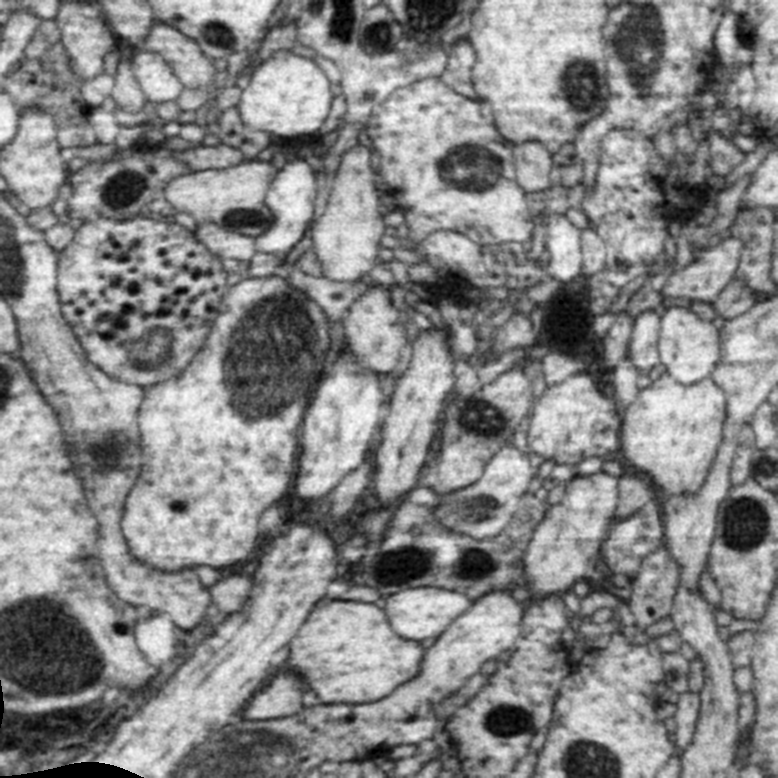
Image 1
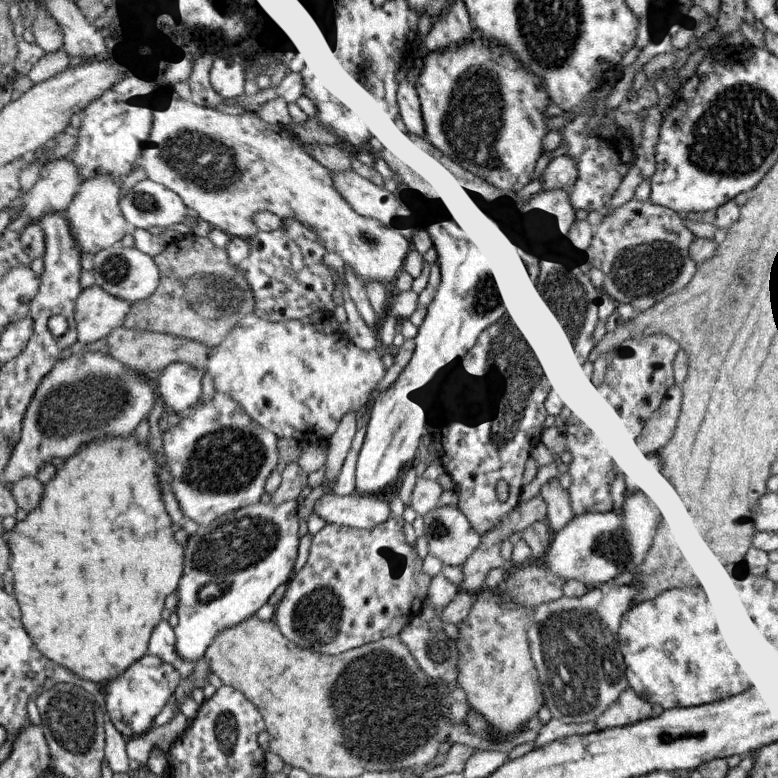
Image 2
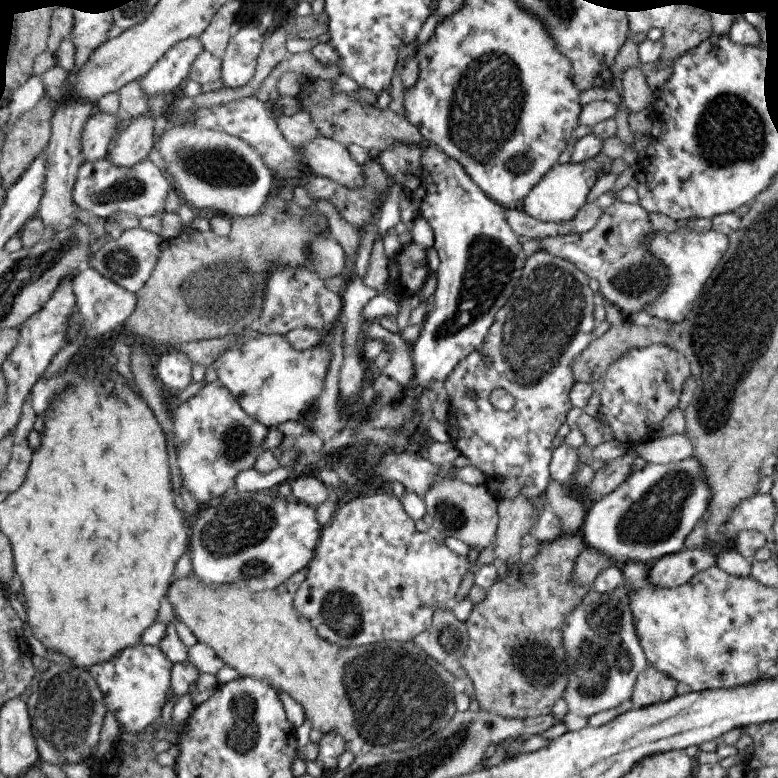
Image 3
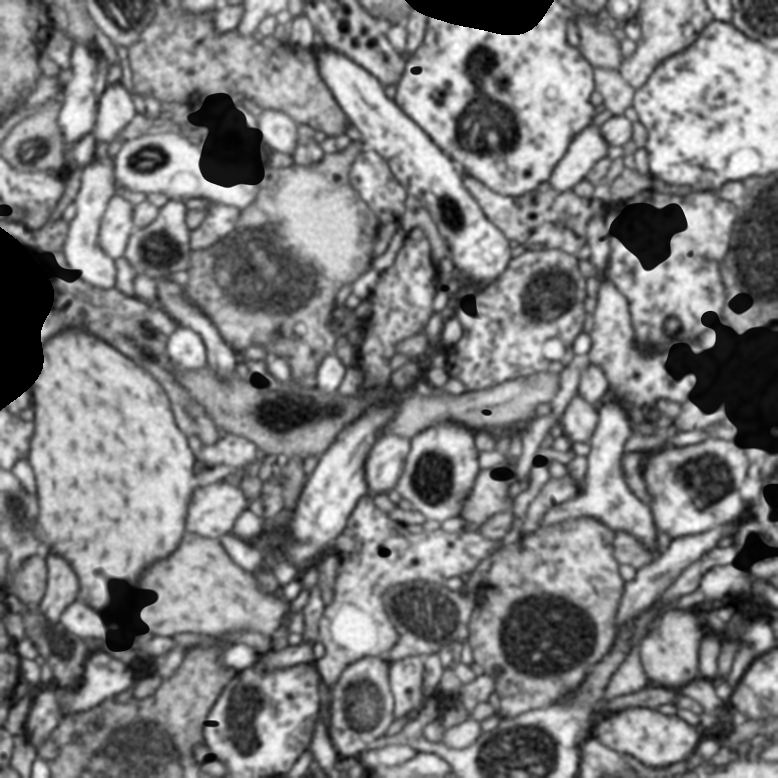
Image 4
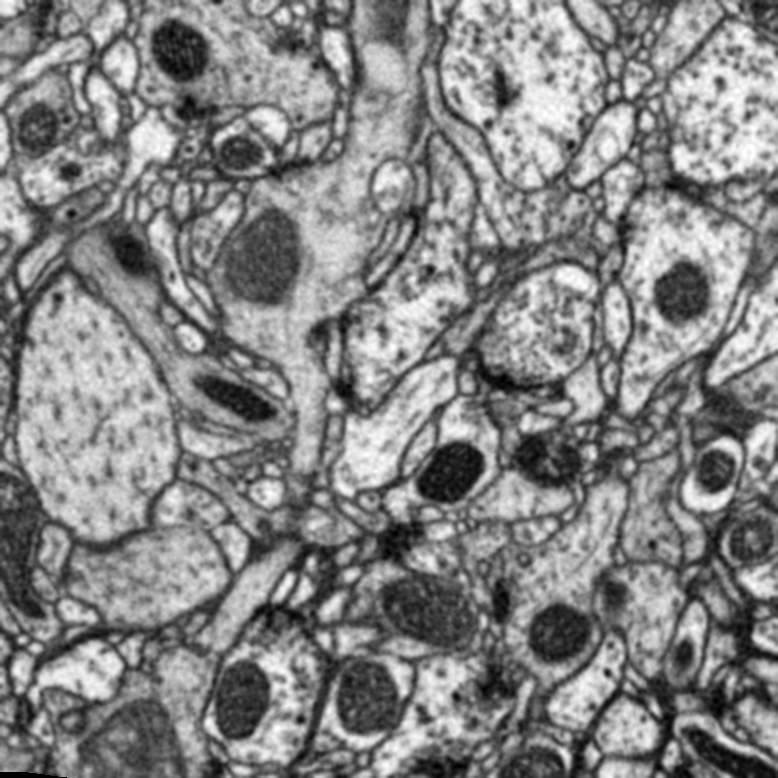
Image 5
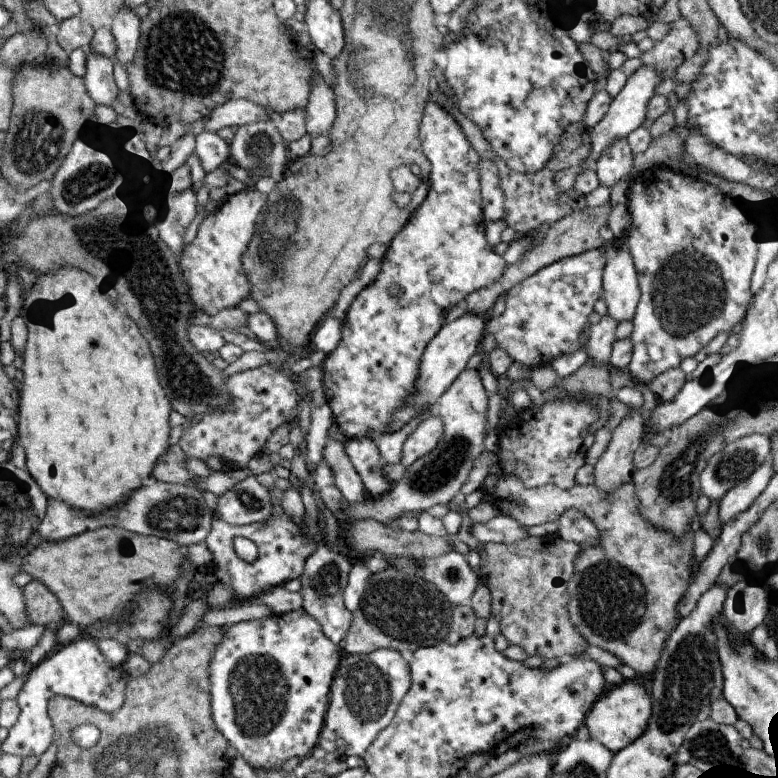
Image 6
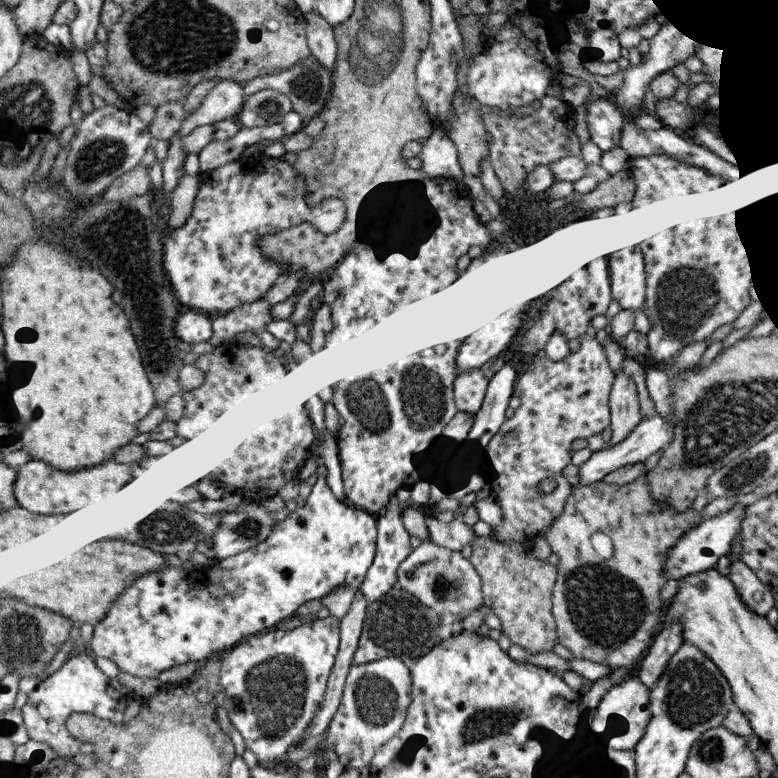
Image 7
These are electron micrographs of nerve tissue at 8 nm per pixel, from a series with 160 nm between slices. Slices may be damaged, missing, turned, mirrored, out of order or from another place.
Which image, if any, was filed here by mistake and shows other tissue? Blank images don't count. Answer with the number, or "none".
1

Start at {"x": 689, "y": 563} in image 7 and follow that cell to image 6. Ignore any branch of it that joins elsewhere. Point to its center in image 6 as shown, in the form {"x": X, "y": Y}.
{"x": 738, "y": 500}

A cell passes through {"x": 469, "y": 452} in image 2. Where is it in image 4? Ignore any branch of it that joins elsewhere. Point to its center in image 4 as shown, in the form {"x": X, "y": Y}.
{"x": 539, "y": 297}

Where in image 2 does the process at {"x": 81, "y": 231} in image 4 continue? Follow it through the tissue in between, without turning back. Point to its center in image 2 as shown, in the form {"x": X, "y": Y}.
{"x": 99, "y": 312}

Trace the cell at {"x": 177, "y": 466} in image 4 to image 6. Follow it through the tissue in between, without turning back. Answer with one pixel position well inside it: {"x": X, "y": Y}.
{"x": 93, "y": 418}

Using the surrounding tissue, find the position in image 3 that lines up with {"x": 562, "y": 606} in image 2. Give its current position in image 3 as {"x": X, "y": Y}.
{"x": 581, "y": 598}

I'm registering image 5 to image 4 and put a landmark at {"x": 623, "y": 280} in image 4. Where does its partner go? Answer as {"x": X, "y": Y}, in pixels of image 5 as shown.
{"x": 626, "y": 298}

